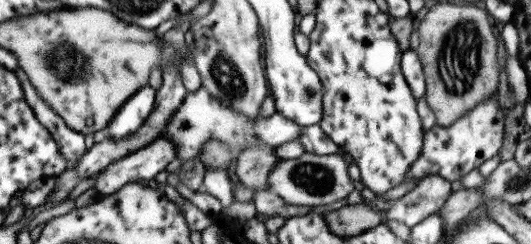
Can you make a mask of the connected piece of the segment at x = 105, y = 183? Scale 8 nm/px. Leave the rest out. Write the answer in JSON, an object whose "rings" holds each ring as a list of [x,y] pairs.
{"rings":[[[158,138],[136,153],[132,153],[124,159],[120,159],[106,167],[106,169],[89,176],[96,178],[94,188],[99,196],[110,196],[118,192],[120,188],[142,178],[145,181],[155,178],[158,172],[166,170],[171,162],[176,160],[176,146],[168,138]]]}

